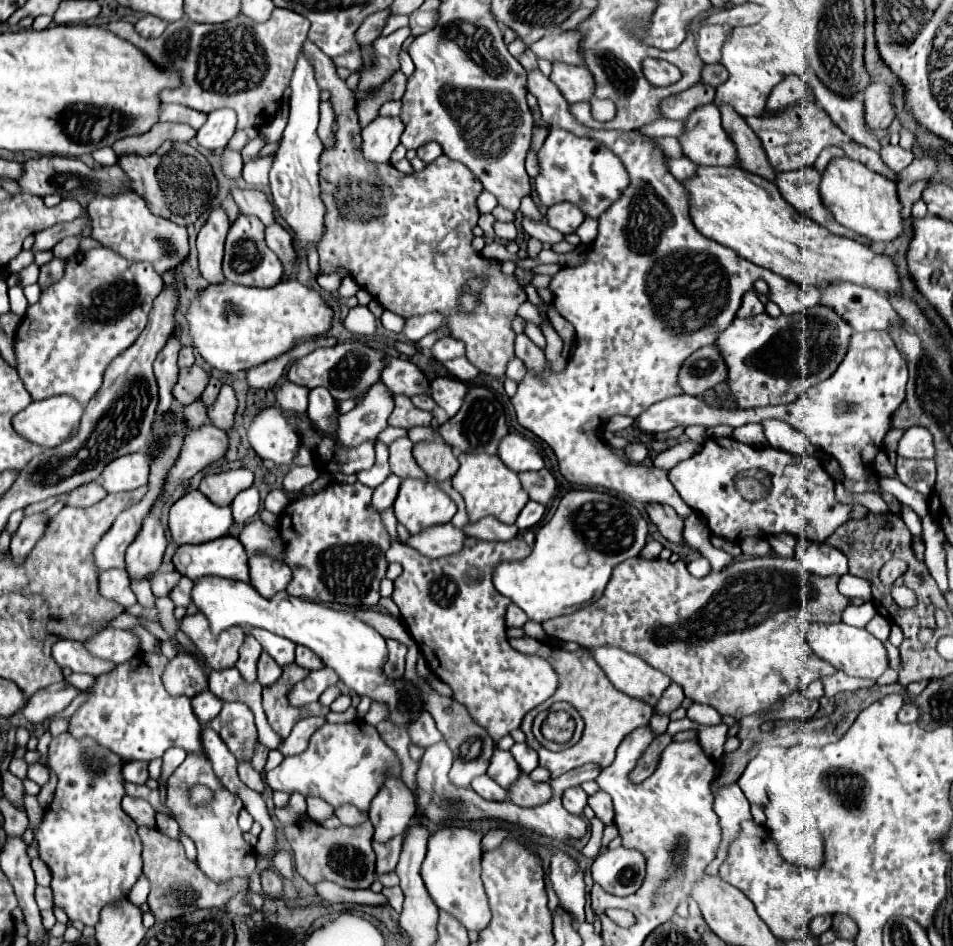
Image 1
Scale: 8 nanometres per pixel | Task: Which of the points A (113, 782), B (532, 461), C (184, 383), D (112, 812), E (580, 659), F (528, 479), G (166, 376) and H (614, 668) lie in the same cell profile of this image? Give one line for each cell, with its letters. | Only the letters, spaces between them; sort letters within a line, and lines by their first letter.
A D
B
C
E
F
G
H

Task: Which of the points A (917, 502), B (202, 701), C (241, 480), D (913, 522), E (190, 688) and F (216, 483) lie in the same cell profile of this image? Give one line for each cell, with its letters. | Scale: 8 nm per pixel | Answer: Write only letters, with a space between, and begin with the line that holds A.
A
B
C F
D
E

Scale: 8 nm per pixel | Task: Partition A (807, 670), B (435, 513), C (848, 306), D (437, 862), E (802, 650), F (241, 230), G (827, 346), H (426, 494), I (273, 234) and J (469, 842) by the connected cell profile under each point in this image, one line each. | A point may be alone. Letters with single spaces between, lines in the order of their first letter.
A E
B H
C
D J
F
G
I

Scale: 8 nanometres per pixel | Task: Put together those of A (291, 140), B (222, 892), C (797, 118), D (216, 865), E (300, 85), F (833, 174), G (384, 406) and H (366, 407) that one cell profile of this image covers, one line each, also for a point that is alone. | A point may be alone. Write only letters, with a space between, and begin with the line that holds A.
A E
B
C
D
F
G H

